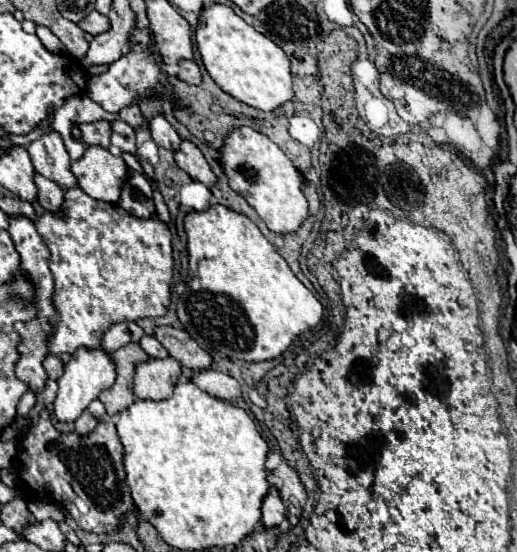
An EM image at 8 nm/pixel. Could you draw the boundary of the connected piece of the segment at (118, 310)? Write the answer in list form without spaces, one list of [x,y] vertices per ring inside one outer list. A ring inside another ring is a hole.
[[[74,186],[64,192],[64,204],[60,206],[60,212],[44,212],[42,216],[38,218],[36,226],[50,252],[50,272],[54,276],[52,302],[60,316],[48,340],[52,356],[74,354],[78,348],[98,348],[102,334],[116,322],[166,314],[170,304],[170,280],[174,262],[170,230],[158,218],[158,214],[152,214],[150,218],[134,218],[118,204],[102,204],[90,198],[80,186]]]

